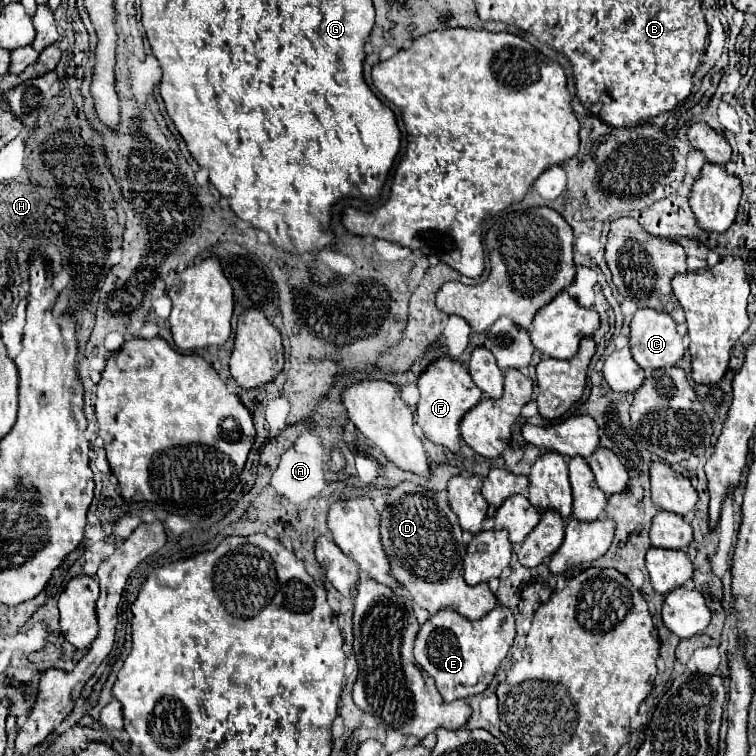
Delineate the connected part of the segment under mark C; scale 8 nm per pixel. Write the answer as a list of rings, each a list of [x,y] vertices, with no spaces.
[[[638,309],[630,323],[630,345],[642,369],[662,369],[674,365],[684,355],[682,335],[668,313]]]

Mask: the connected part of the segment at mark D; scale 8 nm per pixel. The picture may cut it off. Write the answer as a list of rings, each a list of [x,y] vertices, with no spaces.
[[[400,483],[388,493],[388,505],[386,511],[382,513],[380,529],[382,529],[382,545],[390,559],[392,575],[408,589],[412,601],[422,609],[426,609],[430,615],[450,607],[458,611],[462,617],[476,621],[496,607],[498,601],[486,583],[470,587],[462,577],[462,559],[466,555],[466,547],[462,545],[462,529],[458,525],[458,517],[454,515],[454,511],[450,509],[448,501],[442,495],[414,483]]]

